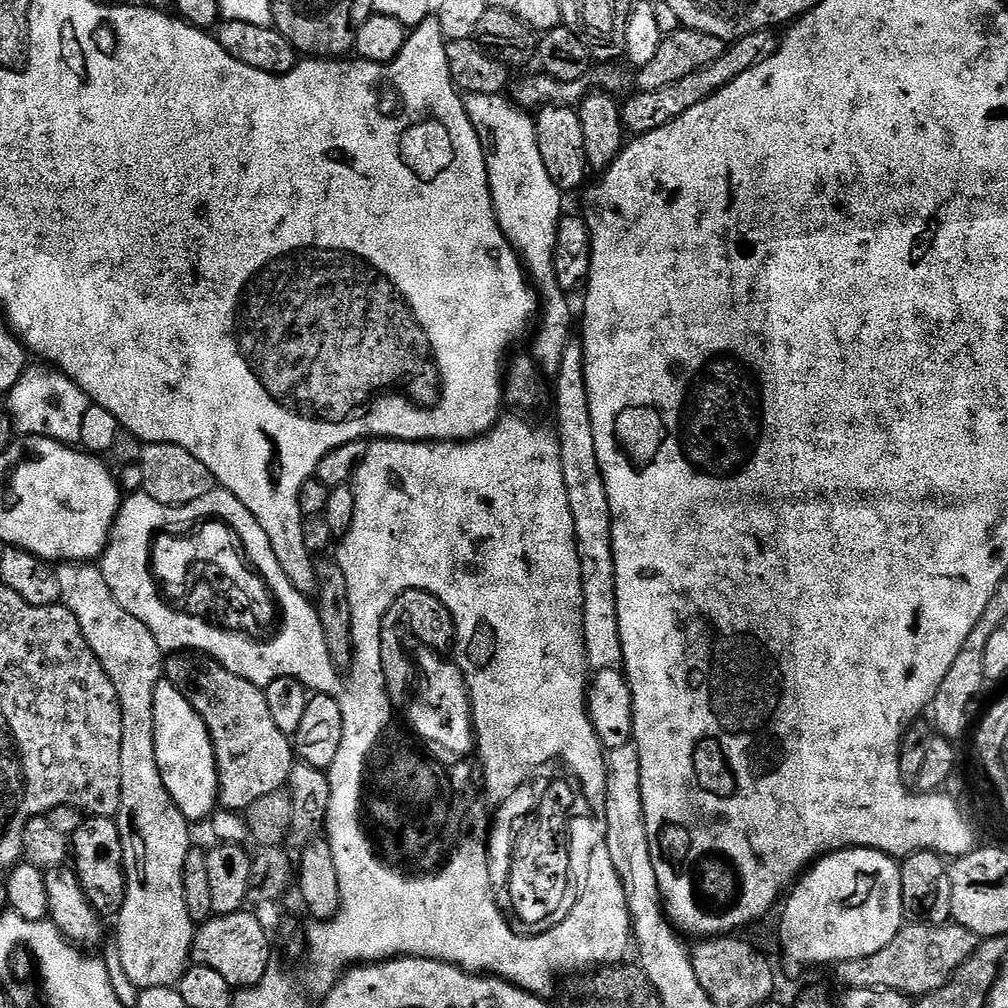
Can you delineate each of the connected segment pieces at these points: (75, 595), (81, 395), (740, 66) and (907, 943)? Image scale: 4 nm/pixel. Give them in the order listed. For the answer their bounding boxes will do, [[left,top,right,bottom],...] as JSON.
[[56,563,197,990],[6,366,90,445],[620,32,774,138],[835,922,978,998]]

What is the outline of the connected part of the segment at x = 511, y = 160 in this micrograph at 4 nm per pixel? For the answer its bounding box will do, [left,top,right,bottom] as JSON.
[463,94,573,374]

